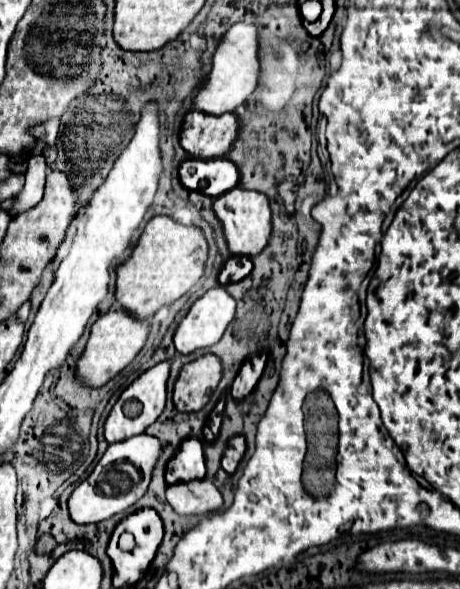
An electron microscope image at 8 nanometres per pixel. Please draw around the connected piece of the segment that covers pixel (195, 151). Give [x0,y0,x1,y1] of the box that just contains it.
[181,110,237,160]

